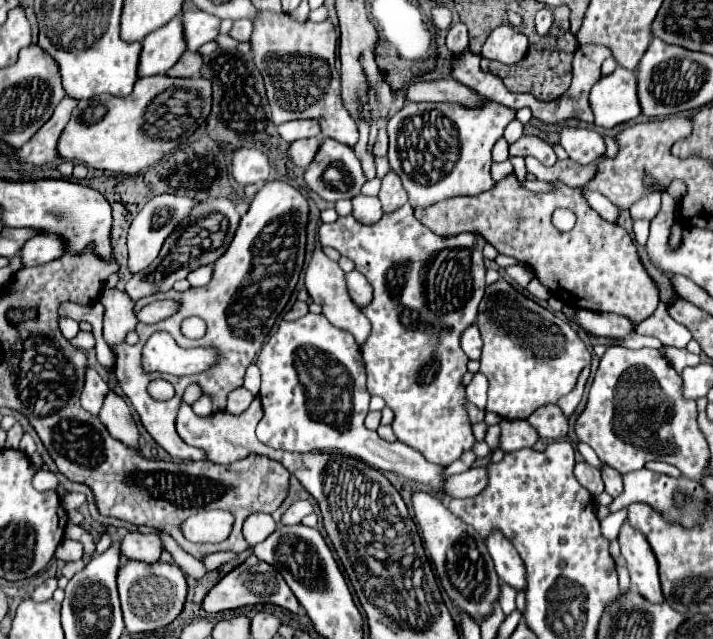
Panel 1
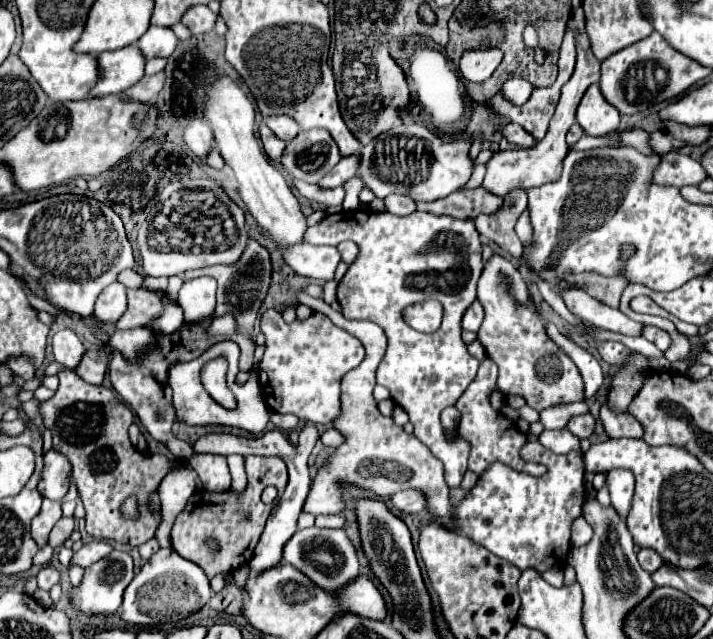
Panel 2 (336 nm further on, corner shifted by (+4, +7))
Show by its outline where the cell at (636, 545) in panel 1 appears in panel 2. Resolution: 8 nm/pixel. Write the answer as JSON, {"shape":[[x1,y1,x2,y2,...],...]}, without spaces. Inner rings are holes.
{"shape":[[613,468,609,472,611,504,621,514,621,518,625,518,625,514,629,512,631,498,633,498,633,490,635,490,635,478,633,478,633,472,631,470]]}

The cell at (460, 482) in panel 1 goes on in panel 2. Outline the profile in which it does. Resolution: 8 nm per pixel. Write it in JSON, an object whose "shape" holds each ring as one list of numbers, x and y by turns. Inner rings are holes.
{"shape":[[405,490,405,492,397,492,391,496,391,502,395,504,397,510,407,512,407,514,417,514,423,510,425,506,425,498,421,498,421,494,413,492,413,490]]}

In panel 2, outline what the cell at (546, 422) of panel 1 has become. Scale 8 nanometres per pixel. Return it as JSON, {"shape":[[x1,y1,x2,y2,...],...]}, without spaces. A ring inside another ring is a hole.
{"shape":[[591,414,571,418,567,430,573,432,575,436,579,436,579,438,589,438,593,434,593,430,595,430,595,418]]}

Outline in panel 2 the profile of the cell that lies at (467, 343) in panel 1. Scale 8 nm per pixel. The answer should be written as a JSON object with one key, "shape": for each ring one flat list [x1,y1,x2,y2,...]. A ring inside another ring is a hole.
{"shape":[[475,300,463,314,463,320,461,320,461,326,463,330,471,330,471,332,477,332,479,326,483,322,483,306,479,304,479,300]]}

